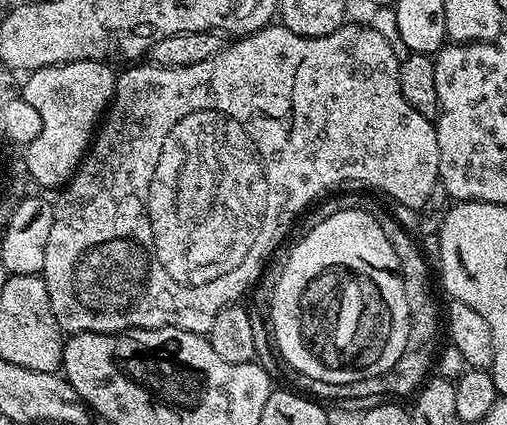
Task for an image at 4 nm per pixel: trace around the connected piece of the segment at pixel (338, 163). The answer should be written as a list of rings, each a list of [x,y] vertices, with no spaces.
[[[274,22],[274,23],[271,23],[271,24],[270,24],[270,25],[269,25],[269,26],[267,26],[267,27],[264,27],[264,28],[262,28],[262,29],[261,29],[261,30],[260,30],[260,31],[258,31],[258,32],[251,32],[251,33],[250,33],[250,35],[248,35],[248,36],[244,36],[244,37],[241,37],[241,38],[238,38],[238,39],[235,39],[235,40],[234,40],[234,41],[233,41],[233,42],[230,42],[230,43],[234,43],[234,44],[230,44],[230,43],[227,43],[227,44],[226,44],[226,45],[225,45],[225,46],[224,46],[224,47],[223,47],[223,48],[222,48],[222,49],[220,49],[220,51],[219,51],[219,52],[217,52],[217,53],[216,53],[216,54],[212,54],[212,58],[204,58],[204,62],[196,62],[196,66],[176,66],[176,67],[175,67],[175,68],[161,68],[161,67],[160,67],[160,65],[159,65],[159,64],[155,64],[155,63],[153,63],[153,62],[145,62],[145,63],[146,63],[146,64],[142,64],[142,63],[143,63],[143,62],[138,62],[138,63],[135,63],[135,64],[134,64],[134,65],[133,65],[133,66],[126,66],[126,67],[123,67],[123,68],[126,68],[126,69],[124,69],[124,70],[123,70],[123,72],[121,72],[121,71],[119,71],[119,72],[118,72],[118,73],[117,73],[117,76],[116,76],[116,79],[115,79],[115,82],[114,82],[114,96],[113,96],[113,97],[112,97],[112,98],[111,98],[111,100],[110,100],[110,107],[109,107],[109,108],[107,108],[107,109],[106,109],[106,111],[105,111],[105,113],[104,113],[104,119],[103,119],[103,120],[102,120],[102,121],[101,121],[101,123],[99,123],[99,125],[98,125],[98,127],[97,127],[97,129],[96,129],[96,137],[95,137],[95,138],[94,138],[94,139],[93,139],[93,142],[92,142],[92,143],[91,143],[91,145],[90,145],[90,147],[89,147],[89,149],[88,149],[88,151],[87,151],[87,153],[86,153],[86,155],[85,155],[85,156],[83,156],[83,157],[82,157],[82,162],[81,162],[81,164],[79,164],[79,166],[78,166],[78,170],[77,170],[77,172],[75,172],[75,173],[74,173],[74,175],[73,175],[73,176],[71,176],[71,177],[70,177],[70,179],[69,179],[69,180],[67,180],[67,181],[66,181],[66,183],[65,183],[65,185],[64,185],[64,187],[63,187],[63,188],[62,188],[62,189],[61,189],[61,191],[59,191],[59,192],[58,192],[58,193],[57,193],[57,196],[58,196],[58,195],[59,195],[59,196],[58,196],[58,200],[57,200],[57,199],[55,199],[55,200],[54,200],[54,201],[53,201],[53,206],[54,206],[54,217],[53,217],[53,218],[52,218],[52,234],[48,234],[48,250],[44,250],[44,266],[43,266],[43,267],[42,267],[42,271],[41,271],[41,273],[40,273],[40,275],[41,275],[41,278],[42,278],[42,280],[43,280],[43,282],[45,282],[45,284],[46,284],[46,285],[47,285],[47,286],[48,286],[48,298],[49,298],[49,299],[50,299],[50,301],[51,301],[51,302],[52,302],[52,314],[56,314],[56,322],[57,322],[57,323],[58,323],[58,324],[59,324],[59,326],[60,326],[60,327],[62,327],[62,330],[63,330],[63,333],[66,333],[66,334],[73,334],[73,333],[75,333],[75,332],[129,332],[129,331],[131,331],[131,330],[133,330],[133,329],[136,329],[136,328],[179,328],[179,329],[180,329],[180,330],[188,330],[188,331],[189,331],[189,332],[201,332],[201,333],[203,333],[203,334],[206,334],[206,333],[209,333],[209,330],[210,330],[210,327],[211,327],[211,326],[212,326],[212,322],[216,322],[216,314],[220,314],[220,310],[224,310],[224,309],[225,309],[225,308],[227,308],[227,307],[228,307],[228,306],[229,306],[229,304],[236,304],[236,303],[239,303],[239,301],[241,301],[241,300],[242,300],[242,299],[243,299],[243,298],[242,298],[242,297],[241,297],[241,296],[242,296],[242,295],[244,295],[244,294],[245,294],[245,292],[246,292],[246,291],[247,291],[247,292],[246,292],[246,295],[247,295],[247,293],[249,293],[249,292],[250,292],[250,291],[251,291],[251,289],[253,289],[253,288],[254,288],[254,287],[255,287],[255,285],[257,285],[257,283],[258,283],[258,281],[259,281],[259,279],[260,279],[260,277],[261,277],[261,275],[262,275],[262,269],[263,269],[263,268],[265,268],[265,267],[266,267],[266,262],[267,262],[267,259],[269,259],[269,257],[270,257],[270,254],[271,254],[271,252],[274,252],[274,251],[276,251],[276,250],[277,250],[277,248],[279,248],[279,247],[280,247],[280,245],[281,245],[281,244],[282,244],[282,243],[283,243],[283,241],[282,241],[282,239],[283,239],[283,240],[284,240],[284,241],[285,241],[285,240],[286,240],[286,239],[287,239],[287,237],[289,237],[289,234],[290,234],[290,226],[291,226],[291,224],[293,224],[293,223],[294,223],[294,221],[295,221],[295,220],[297,220],[297,219],[298,219],[298,217],[299,217],[299,216],[301,216],[301,215],[303,215],[303,213],[305,213],[305,212],[306,212],[306,211],[307,211],[307,209],[309,209],[309,208],[310,208],[310,207],[311,207],[311,205],[313,205],[313,204],[314,204],[314,203],[315,203],[315,202],[316,202],[316,201],[317,201],[317,200],[318,200],[318,199],[319,199],[319,198],[320,198],[320,197],[323,197],[323,196],[324,196],[324,195],[325,195],[325,194],[326,194],[326,193],[329,193],[329,192],[330,192],[330,191],[331,191],[331,190],[334,190],[334,189],[337,189],[337,188],[338,188],[338,187],[339,187],[339,186],[342,186],[342,185],[338,185],[338,186],[337,186],[337,184],[342,184],[342,183],[344,183],[344,182],[345,182],[345,180],[355,180],[355,182],[356,182],[356,183],[358,183],[358,184],[355,184],[355,185],[358,185],[358,186],[366,186],[366,185],[362,185],[362,184],[371,184],[371,186],[372,186],[372,187],[374,187],[374,188],[379,188],[379,190],[380,190],[380,191],[382,191],[382,192],[387,192],[387,194],[388,194],[388,195],[390,195],[390,196],[391,196],[391,198],[392,198],[392,199],[391,199],[391,201],[393,201],[393,203],[394,203],[394,204],[403,204],[403,205],[404,205],[404,206],[408,206],[408,207],[409,207],[409,208],[417,208],[417,209],[419,209],[419,210],[422,210],[422,209],[425,209],[425,207],[424,207],[424,206],[425,206],[425,204],[426,204],[426,203],[428,203],[428,202],[429,202],[429,200],[430,200],[430,195],[432,195],[432,194],[433,194],[433,192],[434,192],[434,188],[435,188],[435,192],[436,192],[436,189],[437,189],[437,188],[438,188],[438,187],[439,187],[439,184],[440,184],[440,181],[439,181],[439,178],[438,178],[438,167],[439,167],[439,166],[440,166],[440,146],[439,146],[439,145],[438,145],[438,143],[437,143],[437,142],[436,142],[436,130],[435,130],[435,129],[434,129],[434,126],[435,126],[435,121],[432,121],[432,120],[429,120],[429,119],[428,119],[428,118],[424,118],[424,114],[420,114],[420,113],[419,113],[419,112],[418,112],[418,111],[416,111],[416,109],[414,109],[414,107],[413,107],[413,106],[412,106],[412,105],[410,105],[410,103],[409,103],[409,102],[408,102],[408,101],[407,101],[407,100],[406,100],[406,99],[405,99],[405,98],[404,98],[404,94],[403,94],[403,93],[402,93],[402,91],[401,91],[401,90],[400,90],[400,78],[399,78],[399,77],[398,77],[398,66],[399,66],[399,63],[400,63],[400,56],[399,56],[399,53],[398,53],[398,52],[397,52],[397,51],[395,51],[395,50],[394,50],[394,48],[393,48],[393,46],[392,46],[392,45],[390,45],[390,44],[389,44],[389,42],[388,42],[388,41],[387,41],[387,40],[386,40],[386,39],[385,39],[385,38],[384,38],[384,35],[382,35],[382,34],[380,34],[380,33],[378,33],[378,32],[377,32],[377,30],[376,30],[376,29],[374,29],[374,28],[371,28],[371,27],[369,27],[369,26],[367,26],[367,25],[366,25],[366,24],[365,24],[365,23],[362,23],[362,24],[353,24],[353,22],[347,22],[347,23],[345,23],[345,24],[343,24],[343,25],[342,25],[342,28],[341,28],[341,29],[340,29],[340,30],[336,30],[336,31],[335,31],[335,32],[333,32],[333,33],[332,33],[332,34],[324,34],[324,35],[323,35],[323,36],[321,36],[321,37],[320,37],[320,38],[308,38],[308,37],[307,37],[307,36],[301,36],[301,35],[300,35],[300,34],[292,34],[292,30],[288,30],[288,29],[287,29],[287,28],[283,28],[283,27],[282,27],[282,25],[281,25],[281,23],[278,23],[278,22]]]

